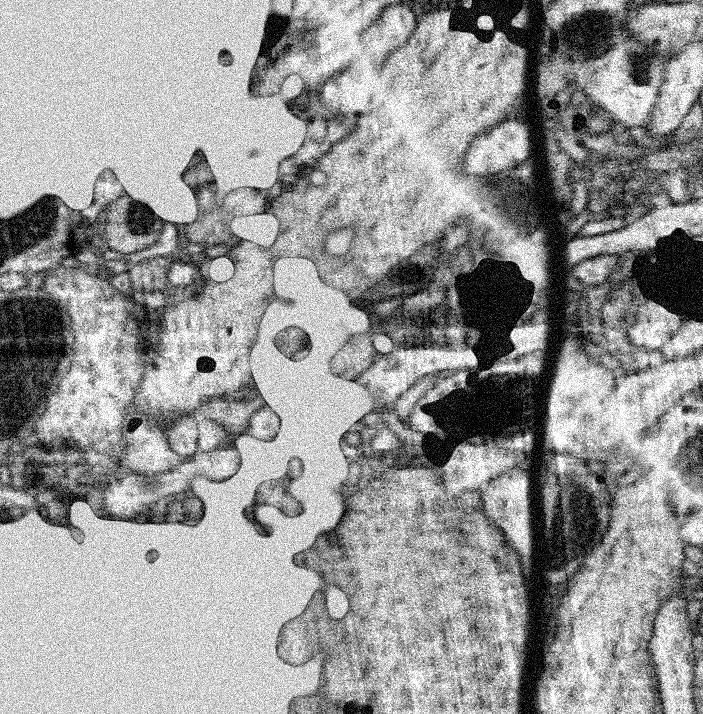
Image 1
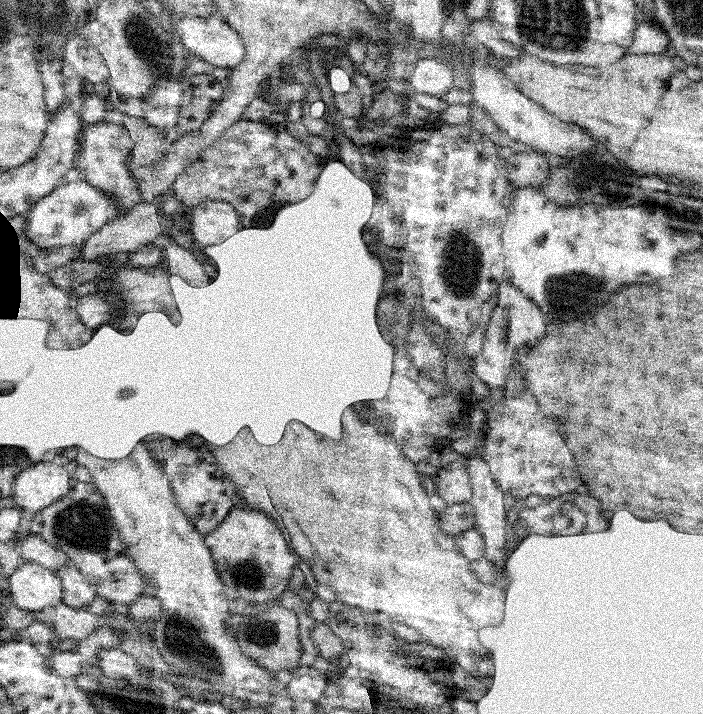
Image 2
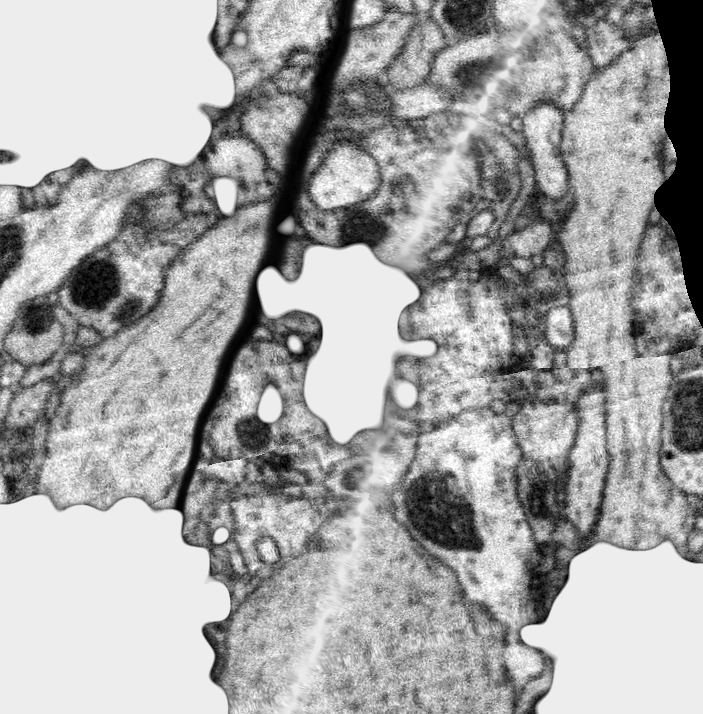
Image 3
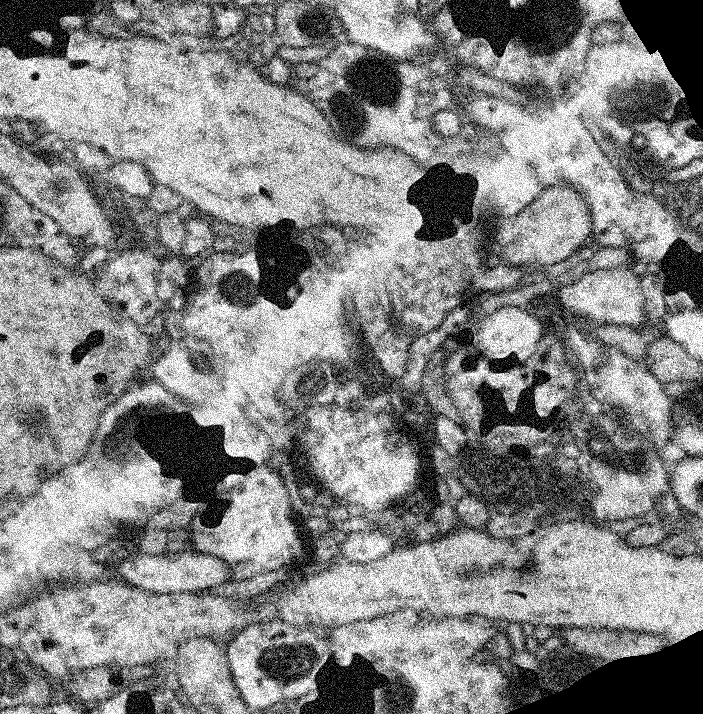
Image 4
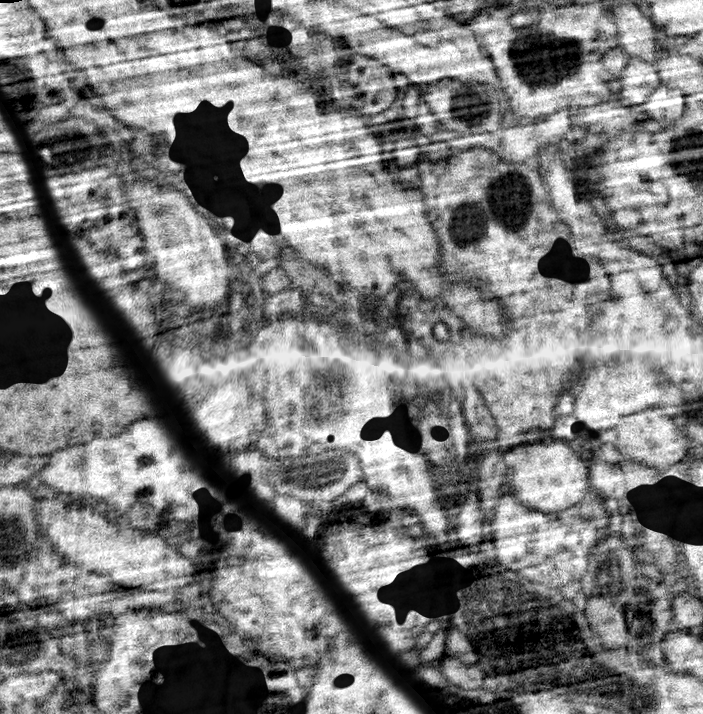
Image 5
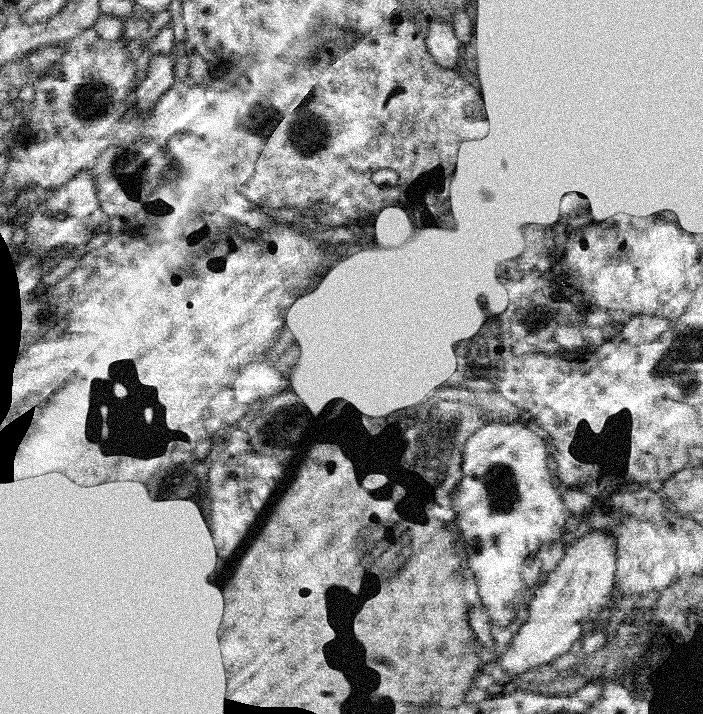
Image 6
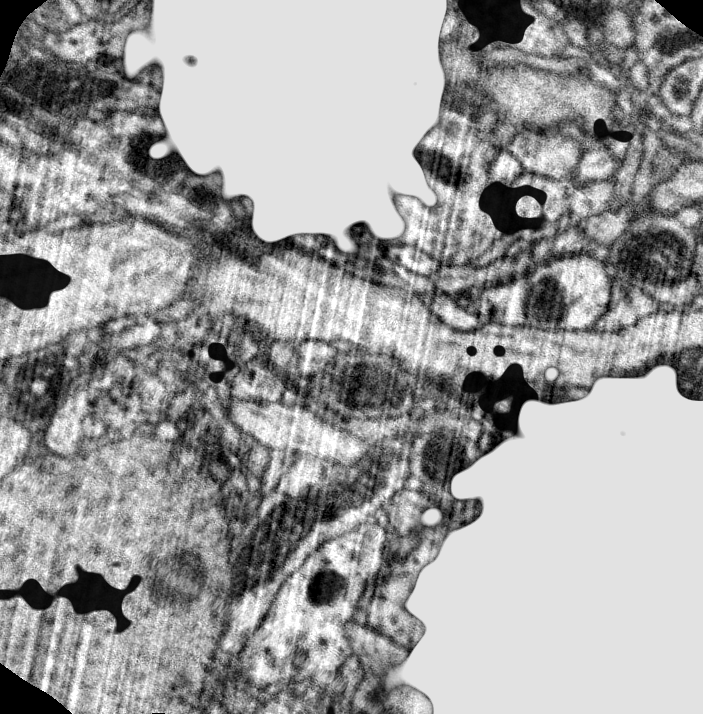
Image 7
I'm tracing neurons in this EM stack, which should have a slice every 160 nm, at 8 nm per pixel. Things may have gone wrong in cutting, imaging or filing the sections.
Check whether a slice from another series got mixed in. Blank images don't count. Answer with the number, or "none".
none

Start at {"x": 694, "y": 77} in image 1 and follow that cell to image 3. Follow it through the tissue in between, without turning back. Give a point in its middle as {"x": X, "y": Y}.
{"x": 542, "y": 127}

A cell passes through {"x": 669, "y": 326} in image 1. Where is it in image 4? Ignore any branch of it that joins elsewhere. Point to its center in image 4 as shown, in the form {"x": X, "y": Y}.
{"x": 361, "y": 547}

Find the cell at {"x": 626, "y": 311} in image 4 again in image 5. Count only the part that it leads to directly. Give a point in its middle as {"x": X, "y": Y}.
{"x": 650, "y": 436}

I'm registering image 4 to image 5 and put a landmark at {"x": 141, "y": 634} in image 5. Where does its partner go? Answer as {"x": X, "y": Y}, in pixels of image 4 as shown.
{"x": 139, "y": 632}

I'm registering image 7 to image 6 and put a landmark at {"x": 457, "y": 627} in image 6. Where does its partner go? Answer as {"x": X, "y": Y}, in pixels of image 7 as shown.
{"x": 208, "y": 680}

